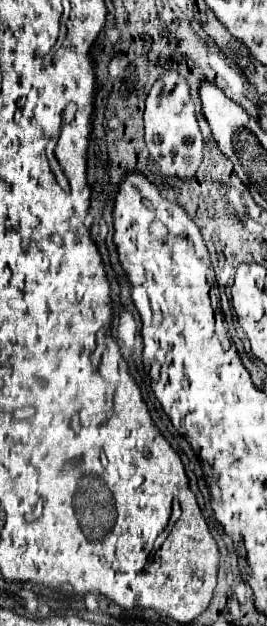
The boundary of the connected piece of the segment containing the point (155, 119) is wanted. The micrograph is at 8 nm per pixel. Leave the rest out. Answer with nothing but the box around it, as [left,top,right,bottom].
[145,70,203,178]

